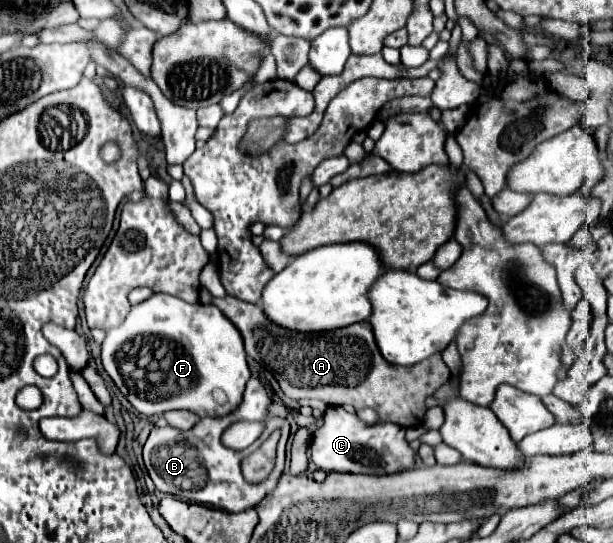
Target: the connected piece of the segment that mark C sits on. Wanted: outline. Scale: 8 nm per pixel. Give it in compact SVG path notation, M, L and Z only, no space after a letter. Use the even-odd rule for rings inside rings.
M331 406L323 414L323 424L319 426L311 442L311 462L325 472L357 472L387 476L409 470L415 466L417 452L405 440L405 428L395 424L375 424L367 426L357 416L345 414L339 406Z

